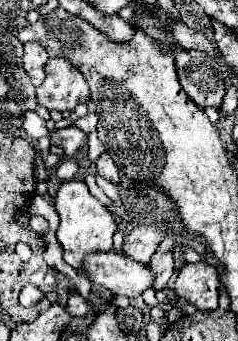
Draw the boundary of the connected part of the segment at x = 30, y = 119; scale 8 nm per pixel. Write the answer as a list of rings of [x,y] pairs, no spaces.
[[[26,111],[26,113],[24,113],[24,123],[22,123],[22,129],[26,131],[28,139],[40,139],[40,137],[48,135],[46,121],[44,121],[44,119],[40,119],[34,111]]]

